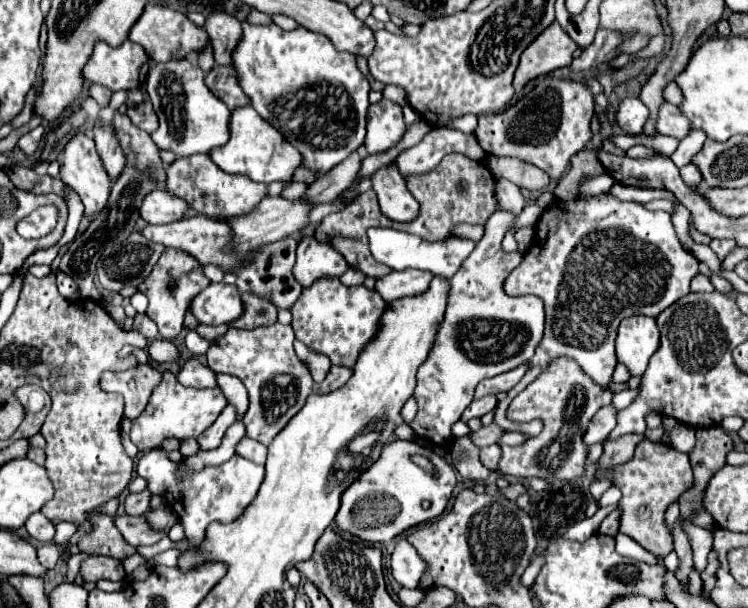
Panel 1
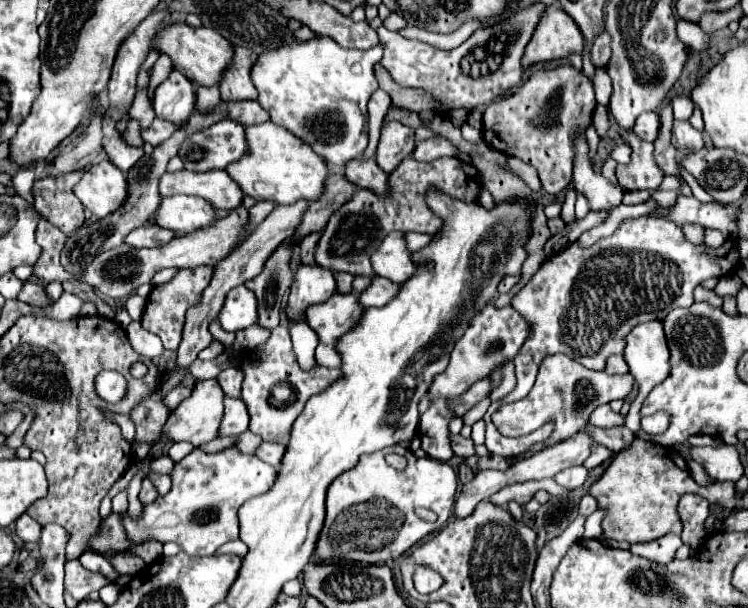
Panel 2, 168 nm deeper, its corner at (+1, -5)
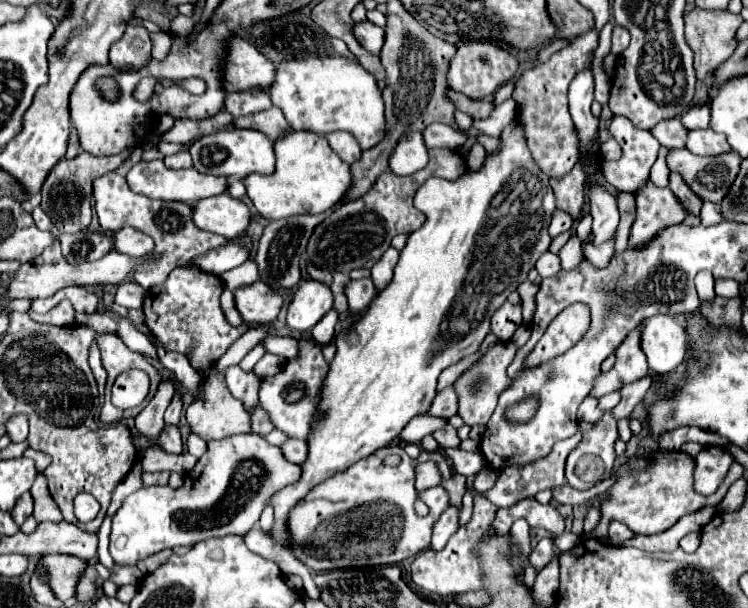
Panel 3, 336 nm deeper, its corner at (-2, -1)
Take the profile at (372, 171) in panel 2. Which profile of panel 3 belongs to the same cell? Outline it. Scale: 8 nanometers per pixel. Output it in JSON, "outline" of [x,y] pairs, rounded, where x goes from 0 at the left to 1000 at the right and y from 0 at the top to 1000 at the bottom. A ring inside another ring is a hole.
{"outline":[[[443,217],[437,220],[440,240],[445,243],[445,250],[464,270],[472,270],[480,263],[483,257],[483,240],[477,237],[477,230],[467,220],[467,217]]]}

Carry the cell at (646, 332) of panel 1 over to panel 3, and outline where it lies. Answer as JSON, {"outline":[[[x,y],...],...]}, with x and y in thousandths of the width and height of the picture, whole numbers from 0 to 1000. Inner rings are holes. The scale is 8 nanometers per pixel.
{"outline":[[[878,516],[862,526],[860,536],[860,579],[868,605],[876,615],[902,609],[918,582],[916,533],[894,516]]]}

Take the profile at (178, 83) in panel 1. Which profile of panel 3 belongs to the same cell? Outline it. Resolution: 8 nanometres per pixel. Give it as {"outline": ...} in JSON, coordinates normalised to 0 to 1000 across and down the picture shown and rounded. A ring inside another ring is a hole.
{"outline":[[[311,211],[303,217],[290,217],[282,224],[274,224],[269,234],[258,234],[255,240],[255,257],[258,257],[258,273],[269,286],[285,286],[285,289],[317,289],[317,293],[330,293],[333,286],[365,286],[368,276],[368,250],[365,250],[365,234],[344,214],[322,214]]]}

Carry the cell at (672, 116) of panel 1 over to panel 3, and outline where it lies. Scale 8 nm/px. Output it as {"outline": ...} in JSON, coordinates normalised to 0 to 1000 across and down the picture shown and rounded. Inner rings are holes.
{"outline":[[[951,211],[945,214],[924,214],[918,224],[918,247],[934,257],[961,257],[975,250],[975,234],[969,224],[953,217]]]}

